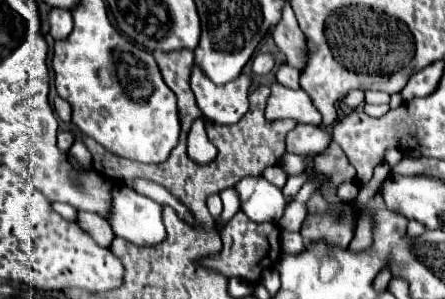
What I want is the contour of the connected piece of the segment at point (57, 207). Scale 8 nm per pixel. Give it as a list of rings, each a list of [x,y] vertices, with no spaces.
[[[53,202],[52,208],[59,213],[63,218],[69,221],[75,221],[77,218],[77,210],[71,205],[61,202]]]

